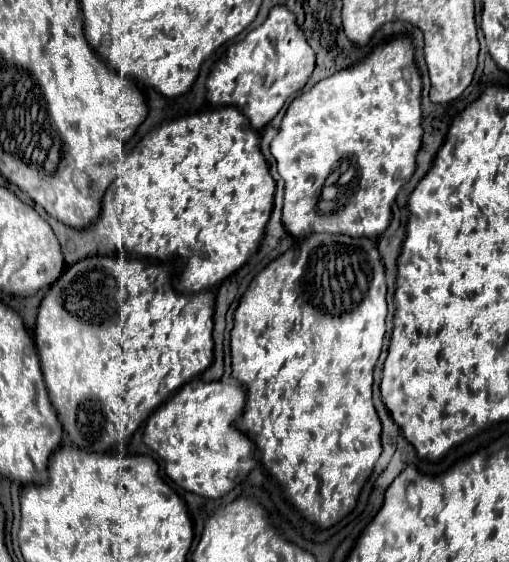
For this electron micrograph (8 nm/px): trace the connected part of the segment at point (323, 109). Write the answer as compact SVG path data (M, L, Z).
M395 35L389 41L377 45L359 63L353 63L351 67L337 71L335 75L319 81L309 93L303 93L297 99L293 99L293 103L289 105L289 109L287 109L283 121L281 121L277 137L271 143L271 153L277 161L279 175L285 181L283 225L293 237L307 237L309 233L345 233L345 235L351 235L351 237L365 235L365 237L373 239L373 237L379 237L381 231L387 229L387 225L391 221L391 203L395 201L399 189L411 179L411 175L415 171L415 155L419 151L421 135L423 135L423 127L421 127L421 91L423 91L423 81L421 81L421 73L419 73L417 63L415 63L415 45L413 45L409 35Z

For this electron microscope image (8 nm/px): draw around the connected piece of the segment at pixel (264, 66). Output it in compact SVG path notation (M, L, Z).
M277 5L267 21L253 29L243 41L233 43L227 53L213 65L207 77L207 99L221 107L233 105L245 113L251 127L261 131L281 111L287 99L299 95L315 69L315 53L295 23L295 15Z

